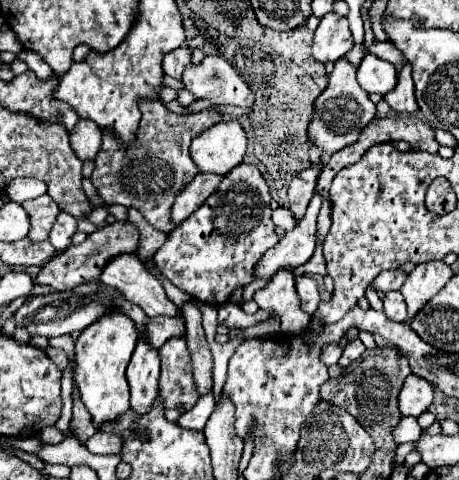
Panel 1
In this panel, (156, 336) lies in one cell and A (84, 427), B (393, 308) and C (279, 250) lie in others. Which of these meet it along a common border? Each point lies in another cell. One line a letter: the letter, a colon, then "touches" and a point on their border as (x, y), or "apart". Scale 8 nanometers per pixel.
A: apart
B: apart
C: apart

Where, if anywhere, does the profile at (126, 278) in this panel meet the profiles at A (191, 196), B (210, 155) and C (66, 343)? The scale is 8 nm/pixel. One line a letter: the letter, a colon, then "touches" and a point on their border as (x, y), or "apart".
A: apart
B: apart
C: apart

